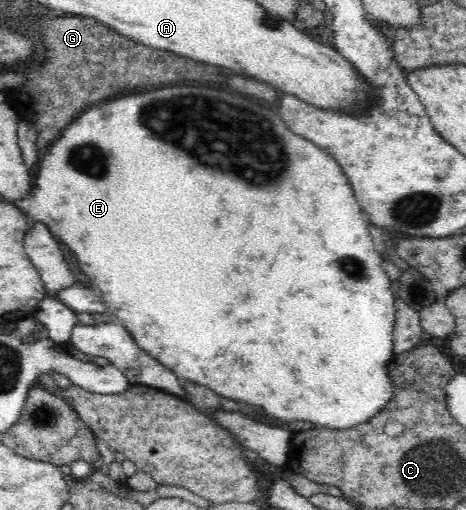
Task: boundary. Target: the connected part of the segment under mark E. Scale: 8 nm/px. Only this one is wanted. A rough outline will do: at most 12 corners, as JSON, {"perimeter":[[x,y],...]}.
{"perimeter":[[266,99],[80,113],[16,206],[181,383],[352,429],[396,297]]}

